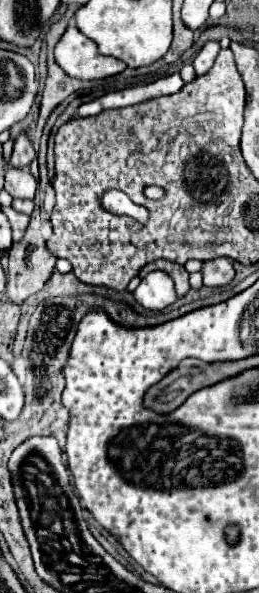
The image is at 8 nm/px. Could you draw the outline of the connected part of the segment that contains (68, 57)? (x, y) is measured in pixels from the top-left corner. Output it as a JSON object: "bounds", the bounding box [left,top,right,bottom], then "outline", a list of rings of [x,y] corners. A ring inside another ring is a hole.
{"bounds":[55,24,127,80],"outline":[[[73,24],[63,32],[55,46],[55,62],[67,76],[77,80],[97,80],[123,72],[127,66],[111,56],[101,56],[97,44],[87,40]]]}

